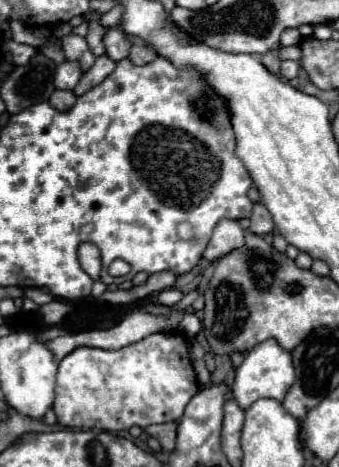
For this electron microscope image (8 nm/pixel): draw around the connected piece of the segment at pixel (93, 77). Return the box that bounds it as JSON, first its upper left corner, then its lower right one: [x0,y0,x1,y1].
[74,55,116,95]

